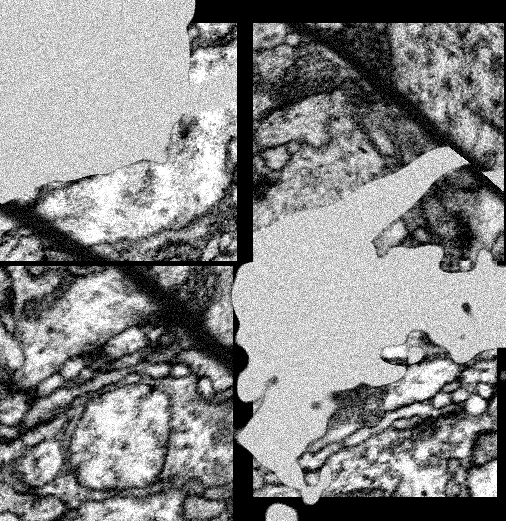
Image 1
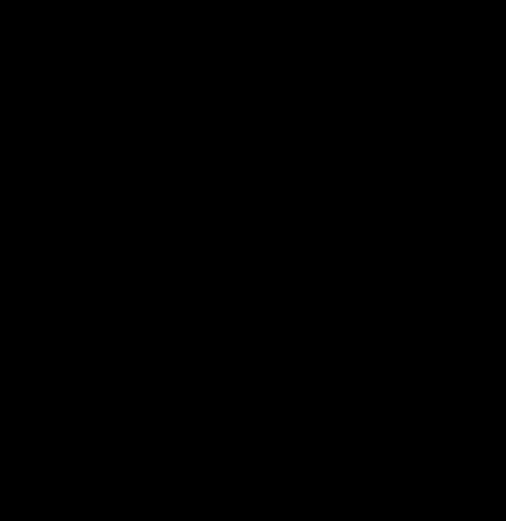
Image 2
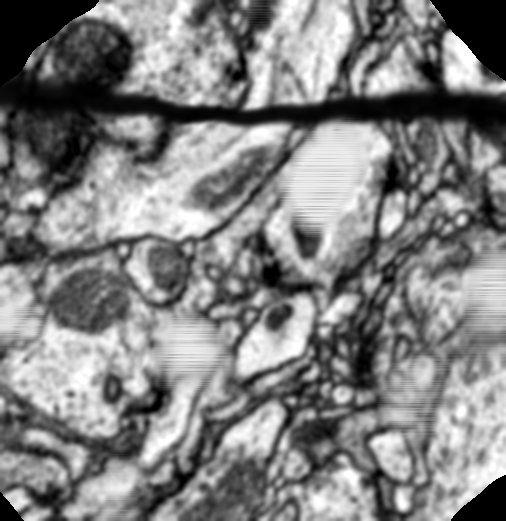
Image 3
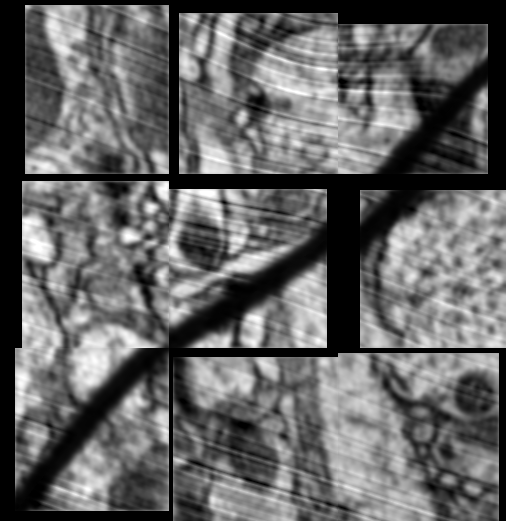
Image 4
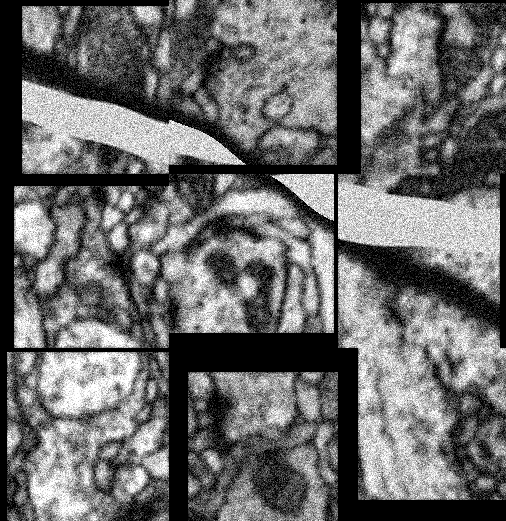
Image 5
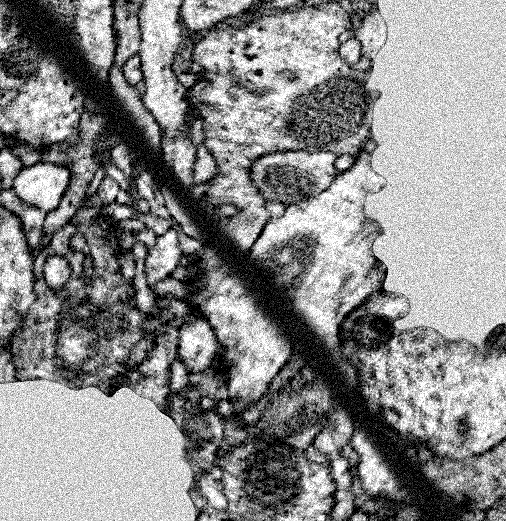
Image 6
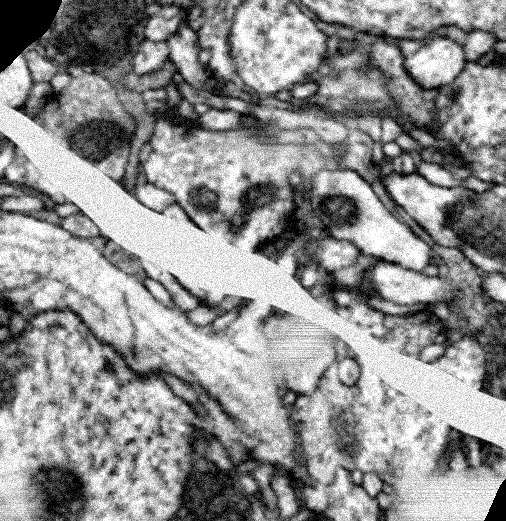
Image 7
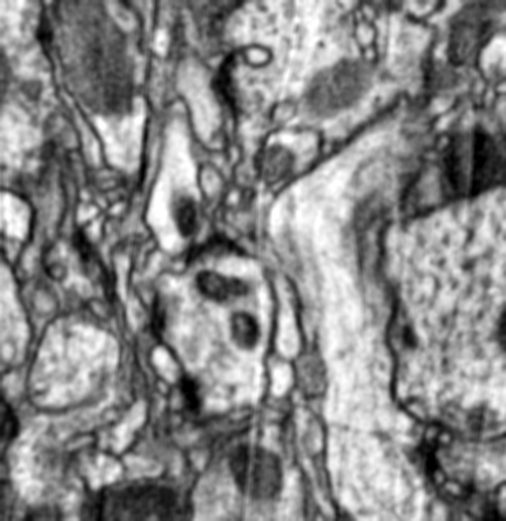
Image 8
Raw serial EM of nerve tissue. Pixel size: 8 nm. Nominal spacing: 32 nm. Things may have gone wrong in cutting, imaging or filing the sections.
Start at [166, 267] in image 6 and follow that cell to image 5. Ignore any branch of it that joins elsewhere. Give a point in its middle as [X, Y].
[404, 436]

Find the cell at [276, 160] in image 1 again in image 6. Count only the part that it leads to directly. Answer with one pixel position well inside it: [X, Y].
[351, 51]

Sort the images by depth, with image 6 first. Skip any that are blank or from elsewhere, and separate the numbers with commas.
6, 3, 8, 7, 5, 4, 1

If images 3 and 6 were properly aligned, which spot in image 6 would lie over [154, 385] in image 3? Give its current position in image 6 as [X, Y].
[203, 106]

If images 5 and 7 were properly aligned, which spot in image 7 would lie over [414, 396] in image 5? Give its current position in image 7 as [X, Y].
[55, 285]

